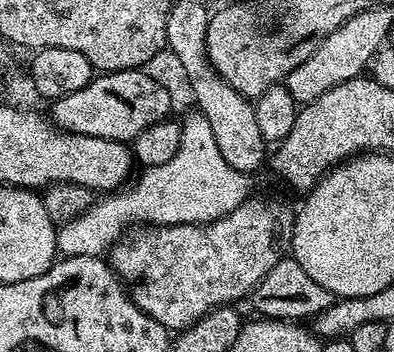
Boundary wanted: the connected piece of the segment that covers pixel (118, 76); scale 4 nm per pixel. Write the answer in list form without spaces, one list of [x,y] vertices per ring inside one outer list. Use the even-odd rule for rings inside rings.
[[[145,69],[112,70],[99,73],[89,84],[62,98],[53,99],[52,122],[69,134],[87,134],[104,140],[133,143],[144,128],[171,117],[170,94]]]

